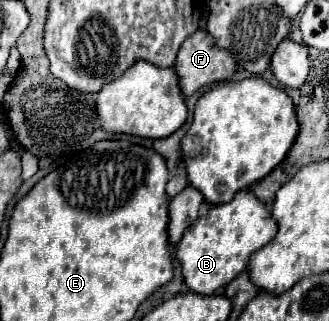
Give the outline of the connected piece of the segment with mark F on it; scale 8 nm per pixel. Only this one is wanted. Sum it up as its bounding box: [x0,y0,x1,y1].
[174,31,238,97]

